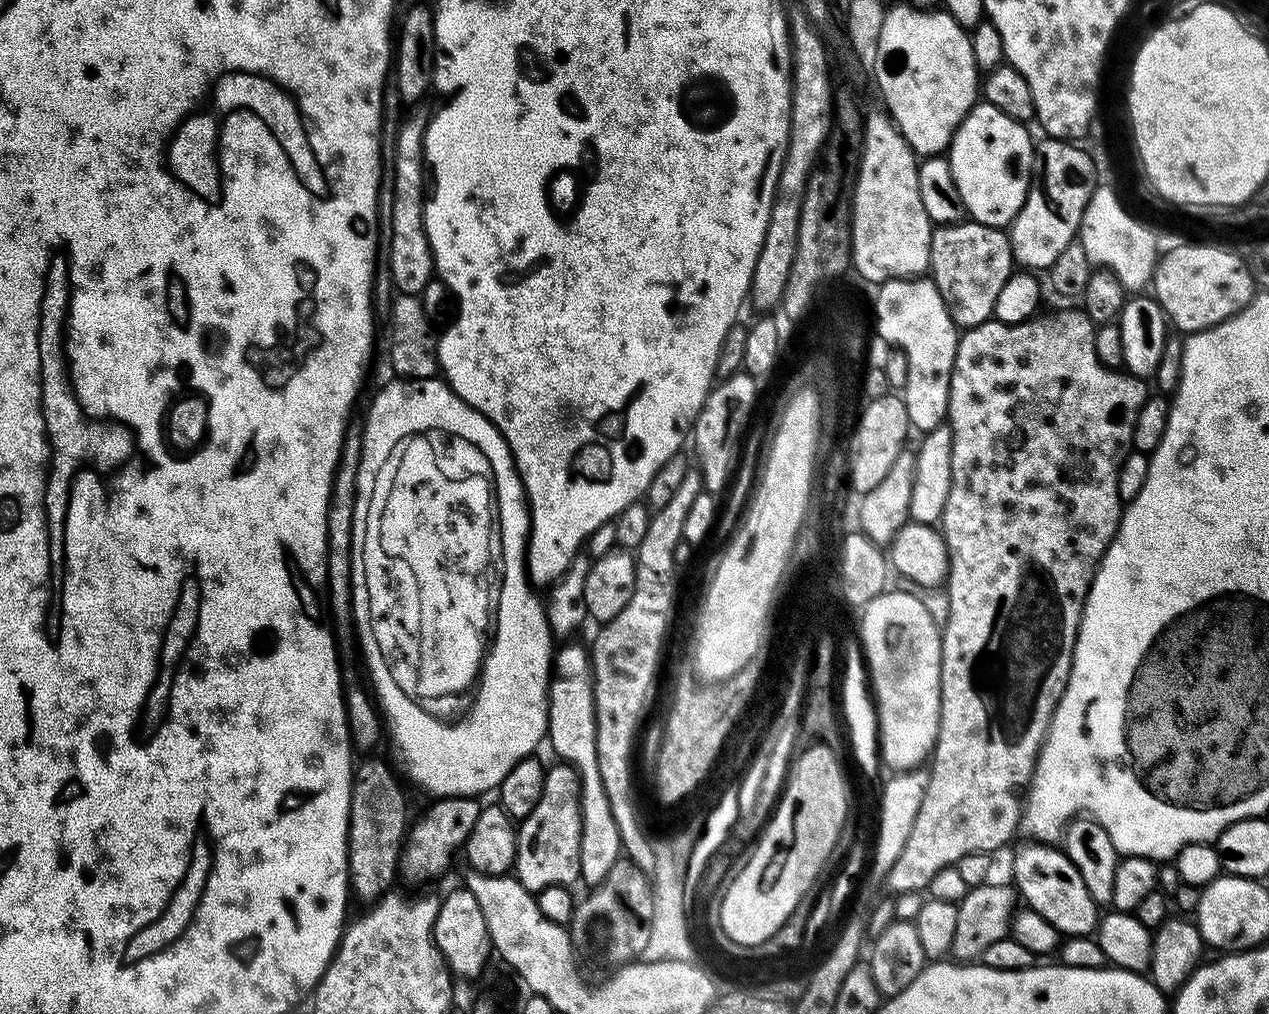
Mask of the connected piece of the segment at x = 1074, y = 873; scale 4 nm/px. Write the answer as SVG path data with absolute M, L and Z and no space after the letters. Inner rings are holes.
M1026 840L1020 845L1012 860L1012 878L1014 887L1022 897L1029 909L1038 914L1042 914L1042 918L1046 918L1046 922L1050 922L1050 926L1054 926L1060 931L1061 937L1077 938L1091 937L1097 931L1098 925L1102 919L1101 909L1094 902L1094 898L1090 898L1090 890L1086 890L1086 882L1083 881L1081 874L1075 869L1074 864L1070 862L1063 849L1056 847L1048 842Z

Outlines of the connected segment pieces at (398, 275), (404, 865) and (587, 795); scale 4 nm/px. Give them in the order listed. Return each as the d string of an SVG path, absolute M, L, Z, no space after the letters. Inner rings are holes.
M408 120L396 136L396 176L392 182L392 236L386 241L388 261L386 267L392 273L392 282L397 293L406 296L419 296L424 291L426 282L434 279L434 265L428 235L424 229L424 202L426 199L426 161L424 158L425 121Z
M449 796L432 802L428 813L417 824L415 821L406 833L400 853L399 875L405 876L412 884L438 879L451 866L456 848L463 849L467 845L468 835L470 830L474 830L474 822L478 822L481 807L481 801L471 796Z
M587 661L580 663L576 668L566 664L562 670L565 675L560 678L555 677L549 683L548 744L549 746L551 744L559 759L571 764L580 775L583 806L582 846L580 847L581 881L586 882L587 887L597 888L604 883L612 864L620 857L622 845L608 808L601 772L598 770L591 665Z

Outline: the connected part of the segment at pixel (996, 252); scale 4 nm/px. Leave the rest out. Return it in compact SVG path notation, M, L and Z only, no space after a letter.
M975 222L933 227L930 278L938 286L957 329L973 328L993 319L994 302L998 302L998 294L1013 271L1012 241L1005 229Z

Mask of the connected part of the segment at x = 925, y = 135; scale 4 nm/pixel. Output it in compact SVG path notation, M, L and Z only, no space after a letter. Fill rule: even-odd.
M908 2L896 4L892 9L889 7L884 13L879 35L878 56L870 72L876 75L876 84L884 95L883 107L891 116L892 123L900 129L902 138L906 138L920 158L947 153L952 147L958 126L978 103L978 69L971 35L950 13L943 10L913 8Z

